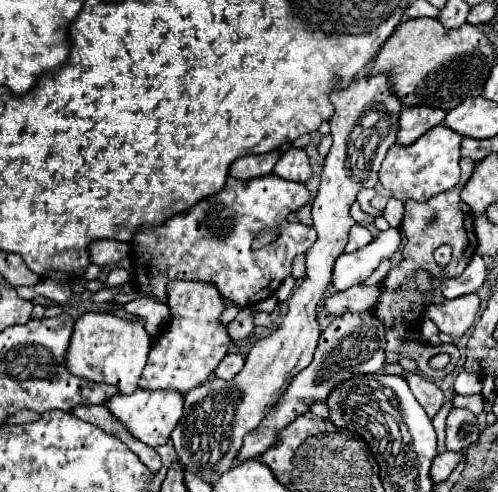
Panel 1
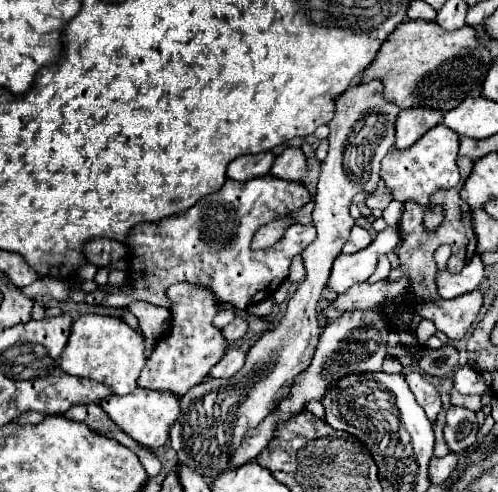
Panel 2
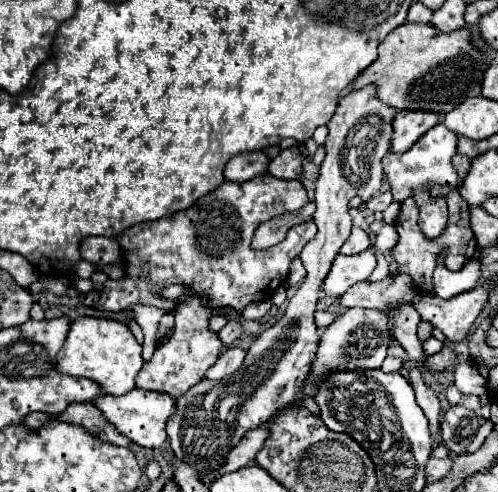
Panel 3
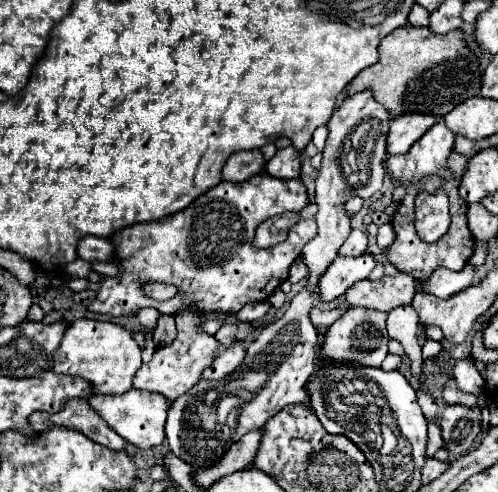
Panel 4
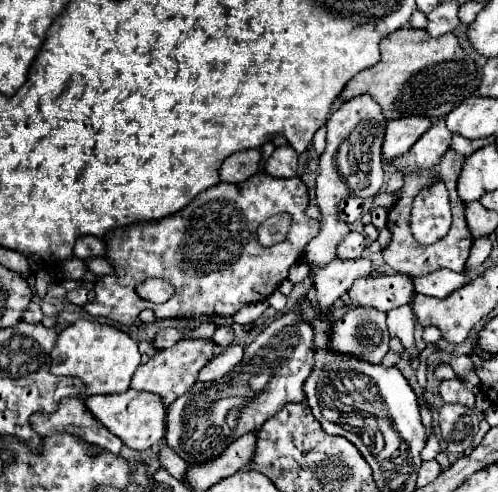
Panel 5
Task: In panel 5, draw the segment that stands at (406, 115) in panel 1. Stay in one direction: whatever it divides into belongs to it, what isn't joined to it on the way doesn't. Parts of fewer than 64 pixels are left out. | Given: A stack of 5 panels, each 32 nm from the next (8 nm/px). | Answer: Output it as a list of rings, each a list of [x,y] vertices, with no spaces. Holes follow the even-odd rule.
[[[404,116],[398,120],[390,120],[384,138],[384,158],[392,160],[406,154],[430,126],[432,118],[428,116]]]

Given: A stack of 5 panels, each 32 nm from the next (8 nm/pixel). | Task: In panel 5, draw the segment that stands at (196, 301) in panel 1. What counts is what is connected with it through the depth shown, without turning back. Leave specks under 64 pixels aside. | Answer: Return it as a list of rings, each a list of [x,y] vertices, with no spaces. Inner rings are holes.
[[[146,280],[146,282],[138,284],[138,292],[140,292],[140,296],[146,298],[146,300],[166,302],[166,300],[172,296],[174,288],[172,288],[172,284],[164,282],[164,280]],[[178,318],[178,330],[182,334],[182,340],[178,340],[172,348],[158,350],[156,356],[150,358],[148,364],[142,364],[136,370],[136,376],[132,376],[132,388],[134,390],[146,390],[152,394],[158,394],[164,398],[164,404],[170,406],[178,396],[188,392],[196,380],[198,372],[214,358],[214,348],[216,344],[210,338],[192,338],[192,328],[188,326],[192,318]]]

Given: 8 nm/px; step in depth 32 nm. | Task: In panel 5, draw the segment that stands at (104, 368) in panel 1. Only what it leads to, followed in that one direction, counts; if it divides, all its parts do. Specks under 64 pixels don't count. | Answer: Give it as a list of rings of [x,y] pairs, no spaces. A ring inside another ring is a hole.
[[[76,320],[62,330],[56,348],[52,350],[50,372],[78,376],[86,384],[86,396],[118,394],[130,388],[130,380],[140,366],[138,344],[120,328],[90,320]]]

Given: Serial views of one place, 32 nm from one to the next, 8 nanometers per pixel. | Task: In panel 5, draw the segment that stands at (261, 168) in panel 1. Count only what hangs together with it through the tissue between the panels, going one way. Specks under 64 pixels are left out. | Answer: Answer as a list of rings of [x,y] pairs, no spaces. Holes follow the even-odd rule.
[[[260,150],[236,152],[236,154],[232,154],[230,158],[224,160],[224,164],[220,168],[220,180],[222,182],[232,182],[232,184],[244,182],[258,172],[260,160],[262,160]]]

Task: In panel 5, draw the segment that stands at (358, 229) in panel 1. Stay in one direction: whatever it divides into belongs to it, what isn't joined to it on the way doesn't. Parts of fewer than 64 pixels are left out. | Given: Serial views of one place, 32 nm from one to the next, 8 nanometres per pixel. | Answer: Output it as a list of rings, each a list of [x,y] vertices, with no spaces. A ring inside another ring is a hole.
[[[350,232],[350,236],[344,238],[340,248],[336,250],[338,258],[360,258],[366,248],[366,236],[362,232]]]

